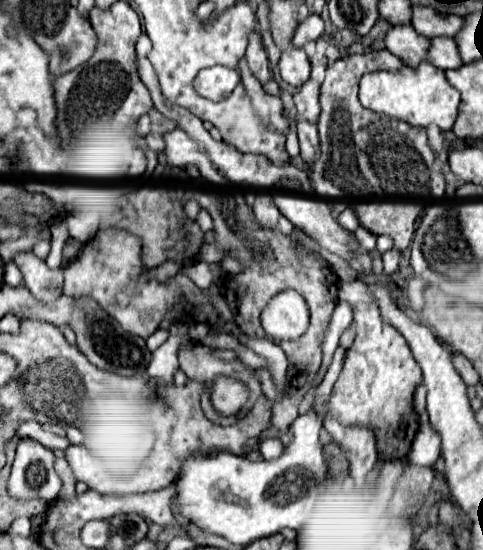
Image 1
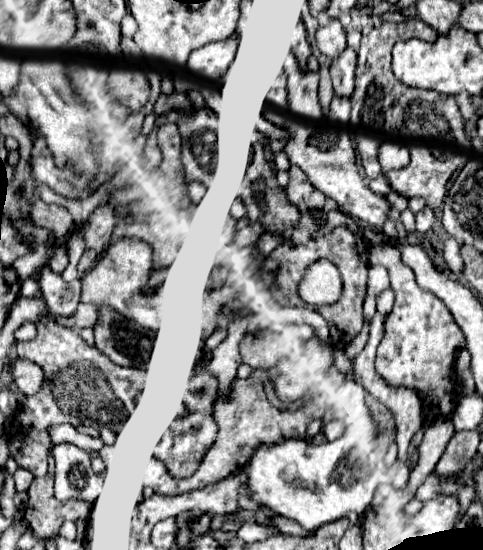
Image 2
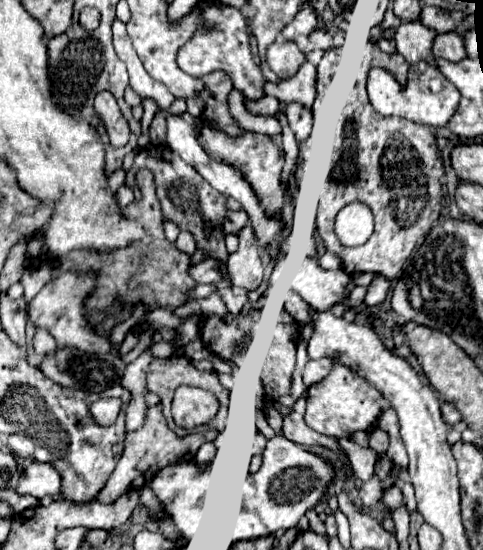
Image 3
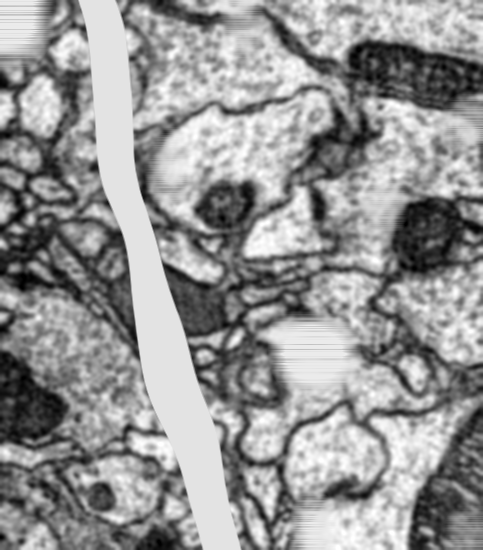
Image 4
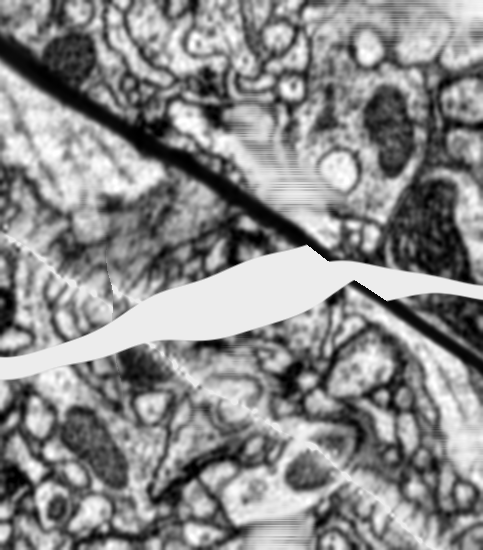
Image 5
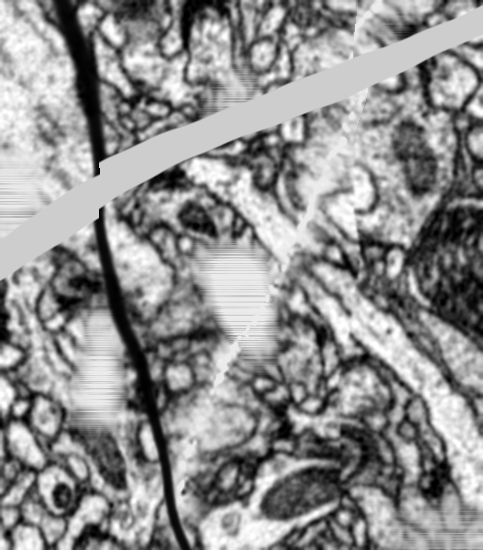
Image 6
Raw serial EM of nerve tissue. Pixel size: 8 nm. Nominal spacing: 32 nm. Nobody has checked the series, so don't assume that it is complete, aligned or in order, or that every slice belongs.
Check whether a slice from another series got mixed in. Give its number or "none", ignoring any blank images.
4

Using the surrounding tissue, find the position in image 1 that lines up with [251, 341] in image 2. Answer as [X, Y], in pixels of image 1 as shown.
[191, 350]

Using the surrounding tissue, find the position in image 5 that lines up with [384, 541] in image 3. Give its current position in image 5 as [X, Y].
[409, 508]

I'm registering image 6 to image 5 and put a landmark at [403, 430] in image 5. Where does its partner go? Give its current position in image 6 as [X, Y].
[404, 457]

